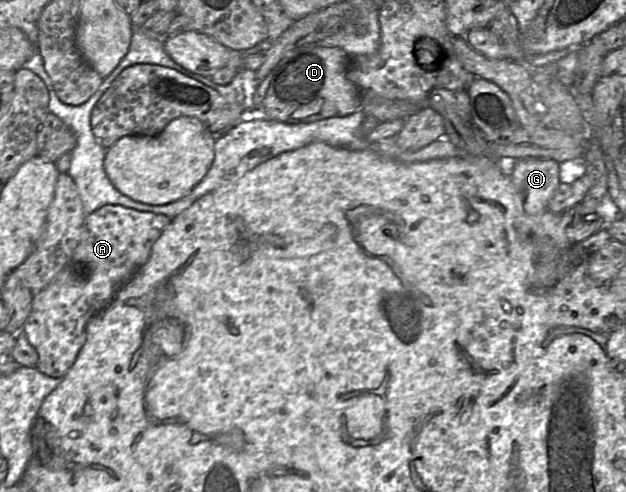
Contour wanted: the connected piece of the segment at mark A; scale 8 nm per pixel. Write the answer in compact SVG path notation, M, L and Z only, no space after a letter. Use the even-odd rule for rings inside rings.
M114 204L104 205L86 215L81 238L72 257L49 284L33 296L31 310L23 326L28 342L38 353L36 368L40 372L53 378L62 378L66 374L85 344L89 321L109 305L117 291L148 261L154 243L171 220L163 214Z

